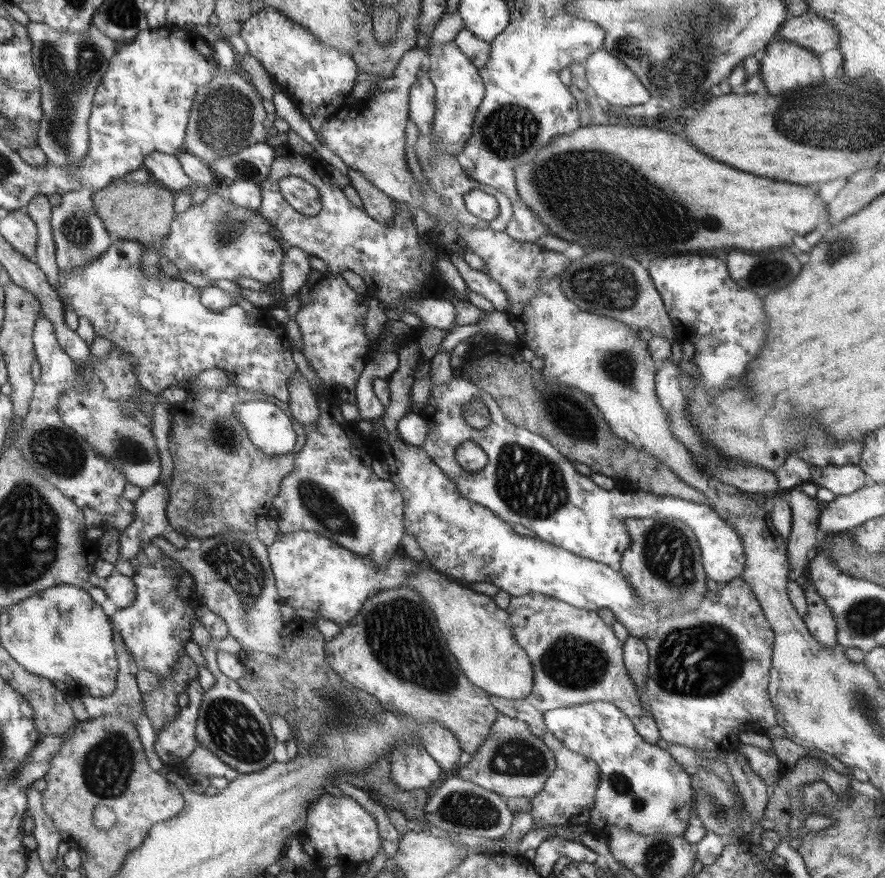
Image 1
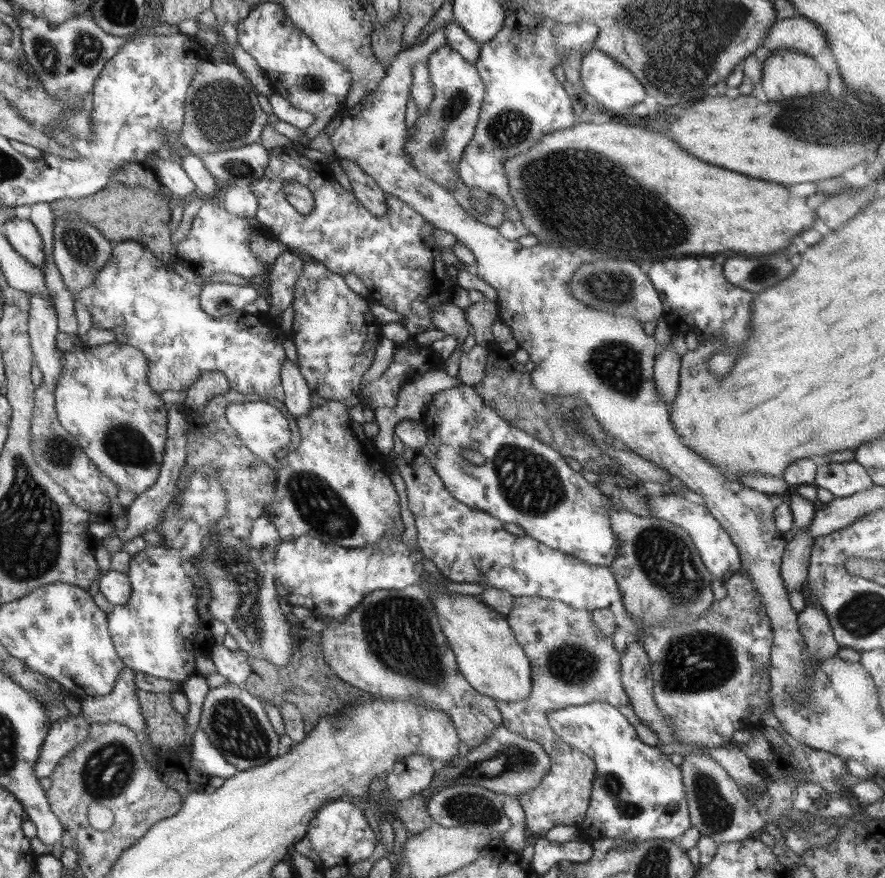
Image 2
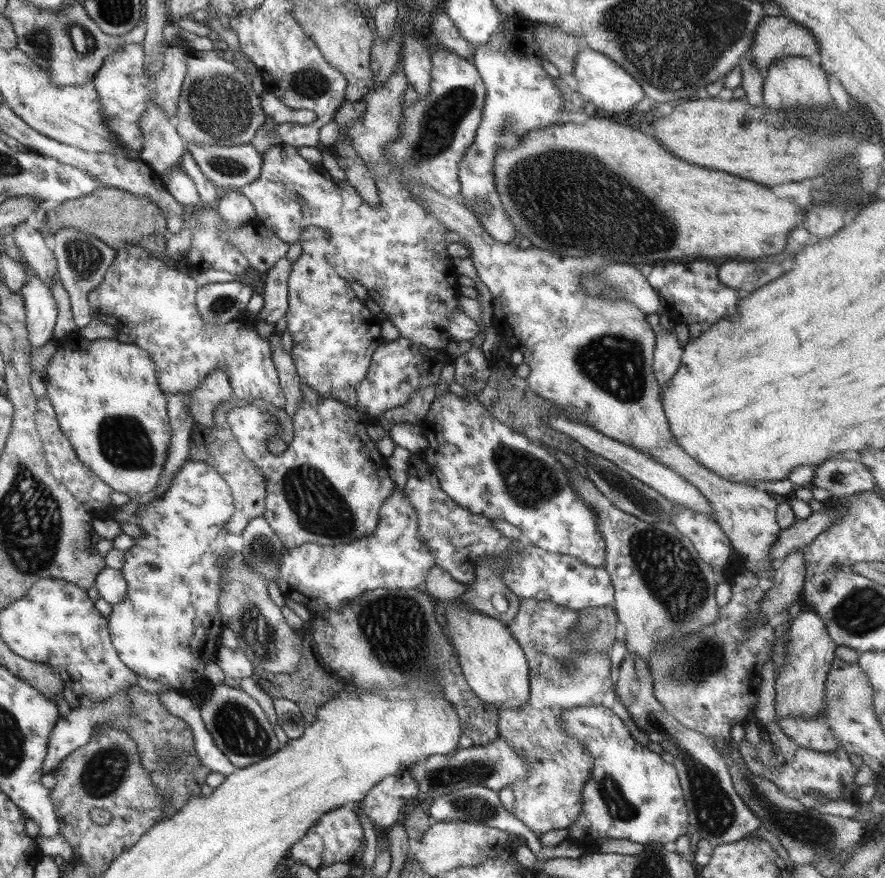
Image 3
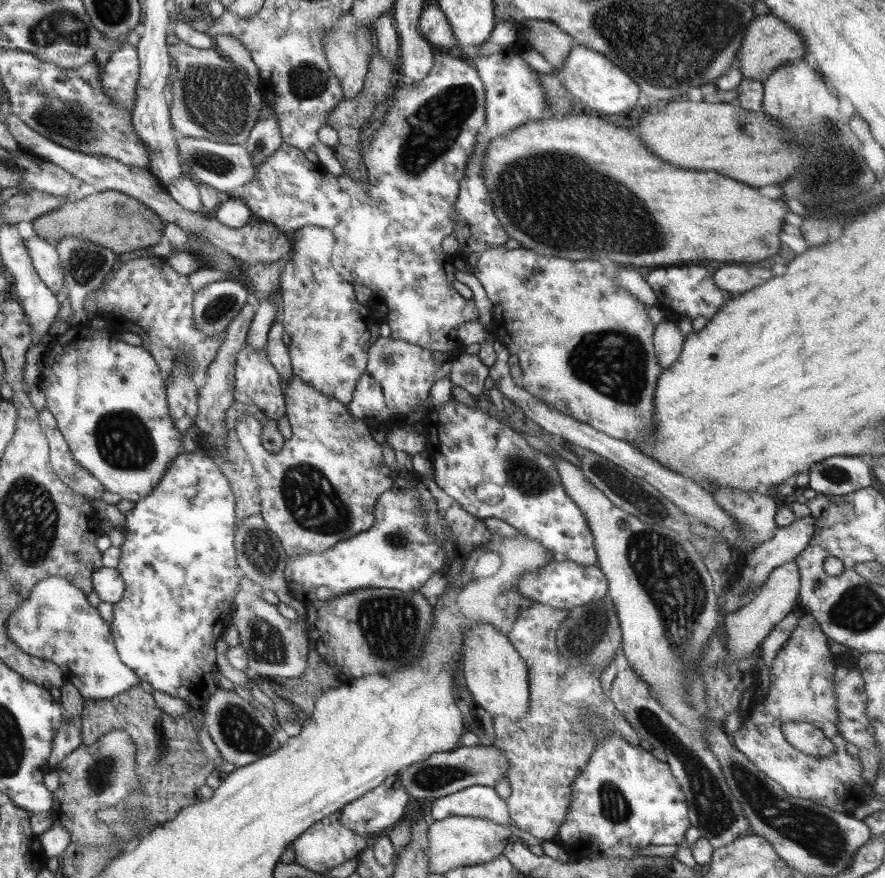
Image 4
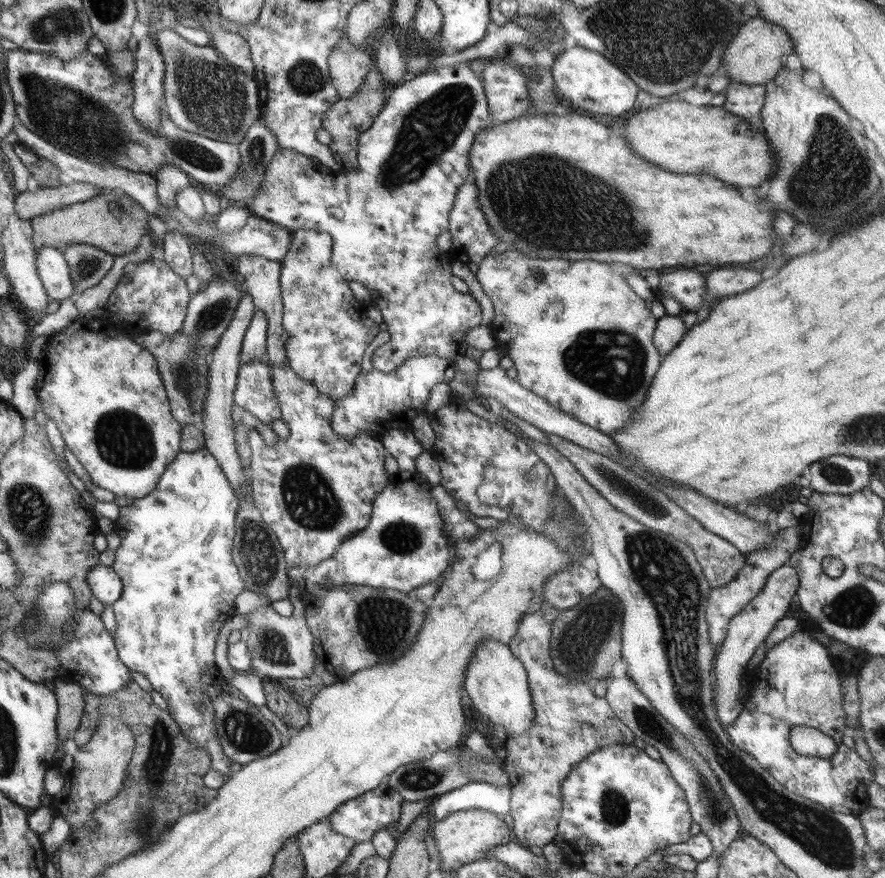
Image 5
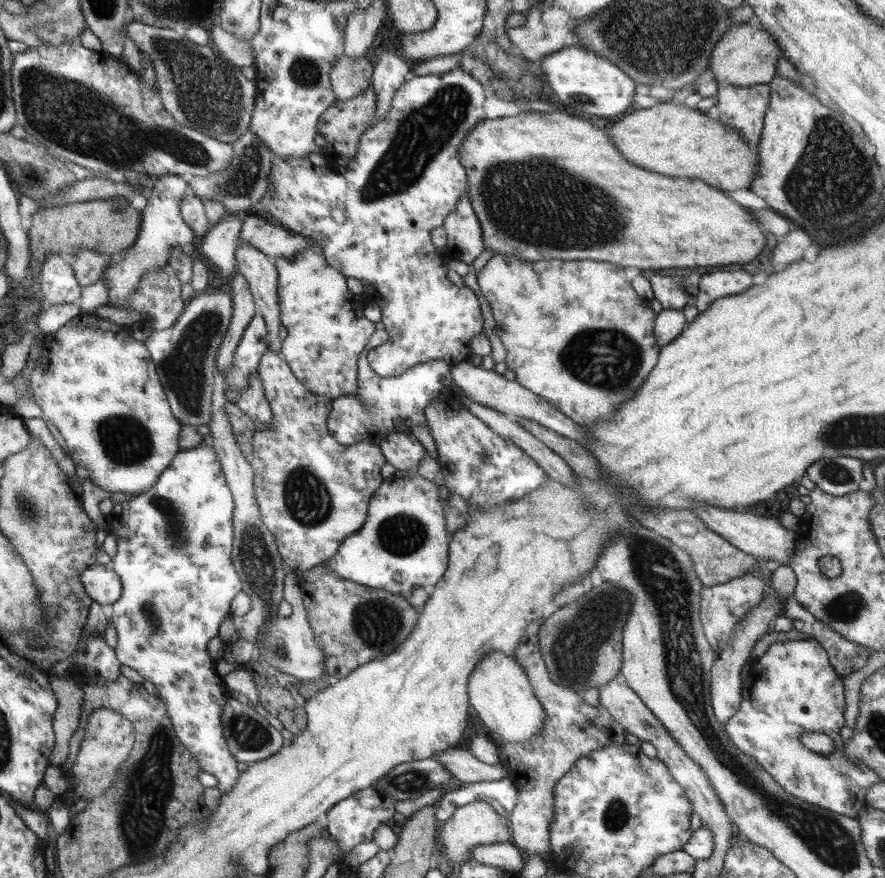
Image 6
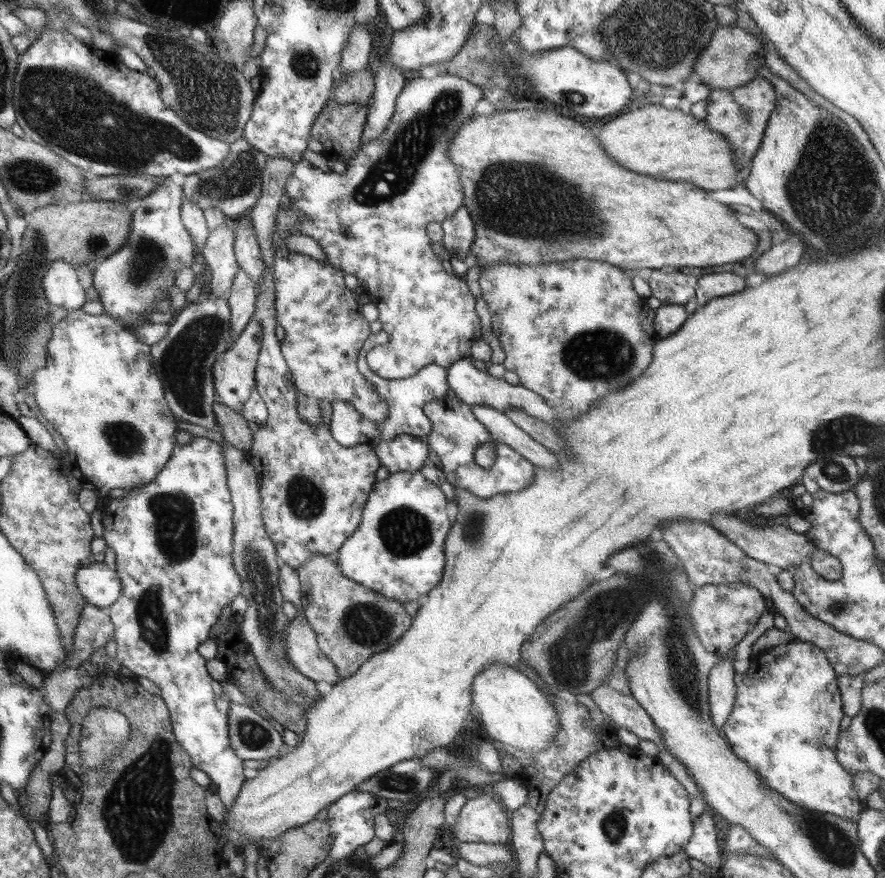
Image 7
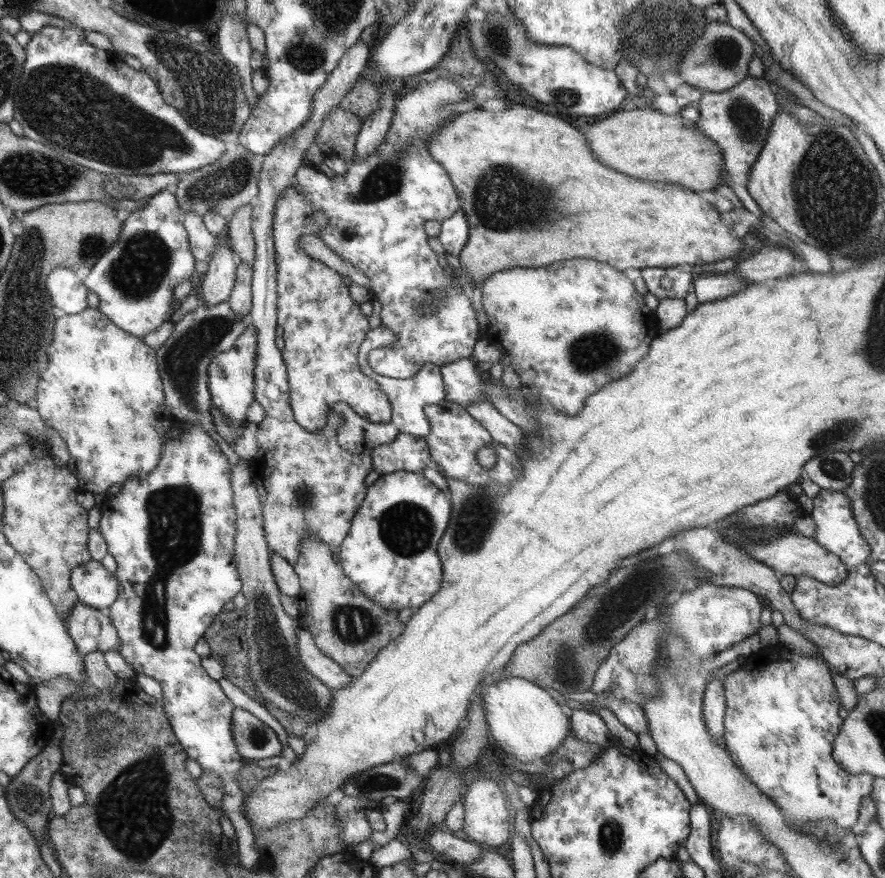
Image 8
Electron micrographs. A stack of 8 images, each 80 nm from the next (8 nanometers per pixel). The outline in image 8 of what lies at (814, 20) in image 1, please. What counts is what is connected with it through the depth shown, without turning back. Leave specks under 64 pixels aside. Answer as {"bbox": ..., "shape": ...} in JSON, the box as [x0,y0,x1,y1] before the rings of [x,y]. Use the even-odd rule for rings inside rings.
{"bbox":[677,21,756,92],"shape":[[[710,21],[700,36],[683,52],[681,62],[677,64],[677,74],[688,86],[703,92],[724,92],[750,76],[748,63],[756,55],[753,41],[745,33],[728,22]]]}

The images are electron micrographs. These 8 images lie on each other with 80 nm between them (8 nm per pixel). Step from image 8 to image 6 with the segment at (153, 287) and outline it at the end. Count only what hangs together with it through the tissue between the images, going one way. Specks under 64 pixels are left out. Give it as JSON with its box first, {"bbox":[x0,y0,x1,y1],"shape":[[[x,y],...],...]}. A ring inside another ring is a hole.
{"bbox":[101,175,195,309],"shape":[[[163,175],[156,178],[152,194],[148,197],[148,203],[143,210],[138,240],[125,251],[126,255],[120,262],[112,262],[111,268],[106,270],[101,278],[110,288],[107,304],[111,309],[123,308],[123,302],[127,302],[141,285],[142,274],[166,267],[173,248],[182,248],[186,253],[190,252],[195,233],[182,215],[182,201],[190,189],[189,186],[187,177],[179,175]]]}

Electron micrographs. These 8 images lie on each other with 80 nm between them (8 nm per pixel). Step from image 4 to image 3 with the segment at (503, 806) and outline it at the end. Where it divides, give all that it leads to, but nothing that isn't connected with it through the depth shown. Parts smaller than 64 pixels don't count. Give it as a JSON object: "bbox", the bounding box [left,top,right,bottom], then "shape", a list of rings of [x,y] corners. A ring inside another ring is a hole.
{"bbox":[427,785,583,860],"shape":[[[470,785],[458,790],[453,790],[444,794],[436,800],[432,800],[430,807],[427,809],[429,815],[440,822],[464,821],[469,823],[480,823],[491,826],[511,834],[519,835],[527,844],[529,849],[541,860],[549,858],[578,858],[583,855],[579,846],[564,840],[556,846],[542,847],[540,837],[536,836],[522,821],[518,820],[500,800],[499,791],[489,789],[485,786]]]}

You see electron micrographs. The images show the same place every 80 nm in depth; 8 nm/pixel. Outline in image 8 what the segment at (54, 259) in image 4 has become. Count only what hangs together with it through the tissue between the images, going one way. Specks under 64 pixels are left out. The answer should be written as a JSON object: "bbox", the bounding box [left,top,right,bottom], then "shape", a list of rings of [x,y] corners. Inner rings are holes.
{"bbox":[45,268,88,314],"shape":[[[56,268],[45,283],[53,304],[62,313],[78,314],[88,308],[88,288],[71,269]]]}

